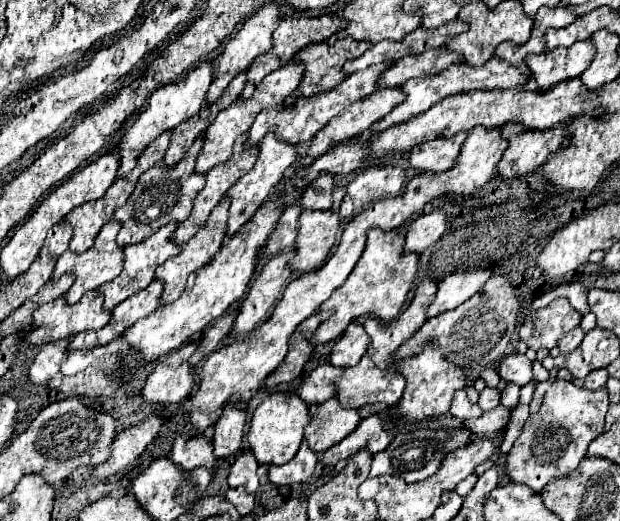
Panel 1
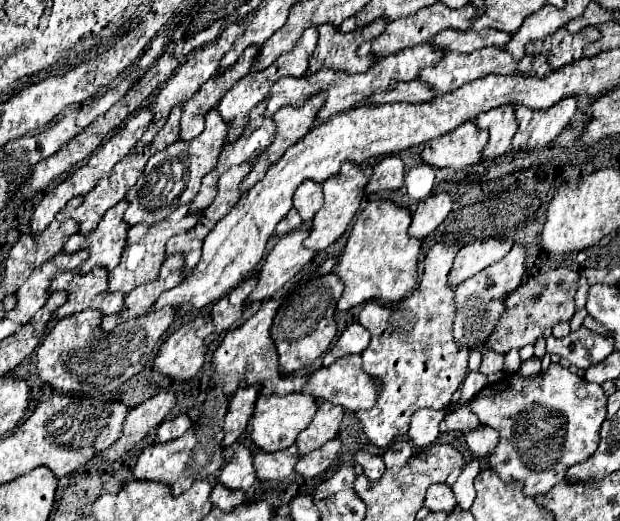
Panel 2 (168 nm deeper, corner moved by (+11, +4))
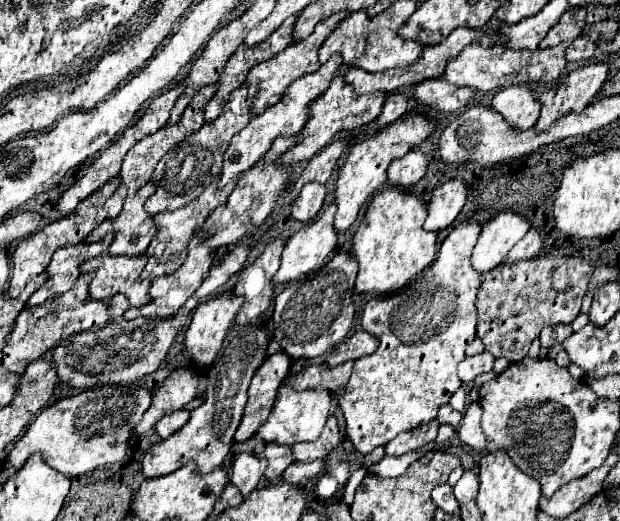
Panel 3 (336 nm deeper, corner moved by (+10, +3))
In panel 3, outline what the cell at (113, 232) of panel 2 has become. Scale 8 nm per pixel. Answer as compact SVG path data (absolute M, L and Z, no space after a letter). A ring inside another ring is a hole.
M149 182L133 198L125 200L125 206L117 218L113 218L113 242L109 254L137 256L143 254L155 236L153 216L143 210L145 200L155 192L155 184Z

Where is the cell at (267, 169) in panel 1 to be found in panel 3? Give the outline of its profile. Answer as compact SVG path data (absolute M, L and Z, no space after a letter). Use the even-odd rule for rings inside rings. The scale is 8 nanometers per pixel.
M335 76L333 82L331 82L331 86L327 88L327 92L321 94L321 98L317 102L313 102L313 106L309 106L309 122L305 122L305 126L297 134L297 138L301 138L301 142L297 142L297 146L293 146L293 150L287 150L285 154L281 154L281 158L277 160L277 166L311 160L321 148L325 148L331 142L331 138L335 134L345 132L345 130L351 132L357 126L369 124L371 120L375 120L381 114L383 98L385 98L383 92L355 96L353 88L343 80L343 76Z

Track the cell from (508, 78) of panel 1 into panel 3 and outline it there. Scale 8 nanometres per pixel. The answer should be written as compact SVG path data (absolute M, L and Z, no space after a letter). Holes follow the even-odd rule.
M563 40L555 48L537 48L533 52L529 50L509 50L503 46L489 46L481 48L477 42L465 46L457 58L449 62L445 68L443 78L455 86L467 86L473 90L489 92L497 88L505 88L509 84L525 84L525 82L551 82L555 80L563 68L565 68L565 48L569 46L569 40Z

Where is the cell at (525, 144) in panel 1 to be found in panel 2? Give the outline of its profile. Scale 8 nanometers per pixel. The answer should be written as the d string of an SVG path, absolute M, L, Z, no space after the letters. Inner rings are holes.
M564 97L550 109L542 109L542 111L526 109L524 105L516 107L518 131L512 139L512 147L530 151L548 145L570 123L576 109L578 109L576 97Z

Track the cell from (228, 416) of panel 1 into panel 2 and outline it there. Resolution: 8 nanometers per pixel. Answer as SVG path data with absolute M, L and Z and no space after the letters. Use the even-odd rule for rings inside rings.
M258 383L256 385L244 385L234 393L226 421L224 421L226 437L224 437L222 445L232 445L244 433L244 429L250 423L250 417L254 415L254 403L258 399L258 393L260 393Z

